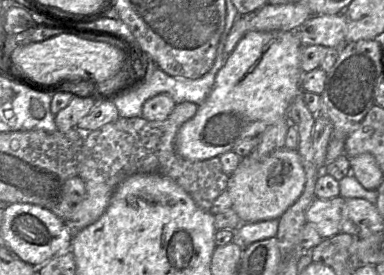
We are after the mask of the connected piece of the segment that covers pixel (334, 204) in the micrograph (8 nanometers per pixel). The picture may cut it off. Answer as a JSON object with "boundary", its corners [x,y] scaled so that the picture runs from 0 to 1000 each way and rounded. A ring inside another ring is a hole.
{"boundary":[[[880,713],[828,724],[810,738],[797,771],[799,811],[813,815],[841,869],[888,844],[888,785],[898,724]]]}

